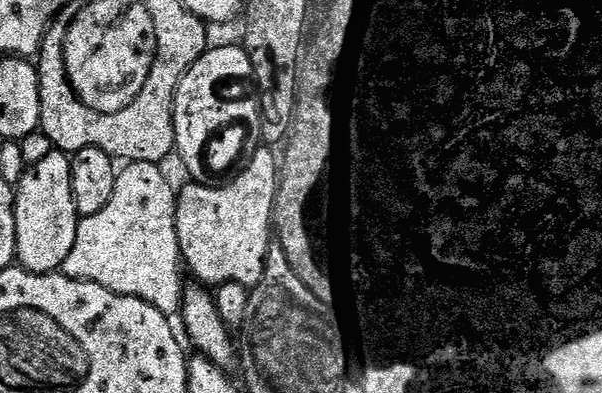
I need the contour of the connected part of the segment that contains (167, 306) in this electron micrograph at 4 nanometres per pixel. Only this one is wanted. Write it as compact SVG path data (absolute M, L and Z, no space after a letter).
M131 161L117 170L108 207L104 207L104 211L96 211L96 215L79 220L76 243L72 243L72 251L68 251L68 259L64 259L60 271L65 277L91 281L113 293L140 299L156 307L156 311L174 315L182 307L184 269L180 264L176 235L176 189L170 186L169 179L162 174L162 168L161 164L153 161Z

